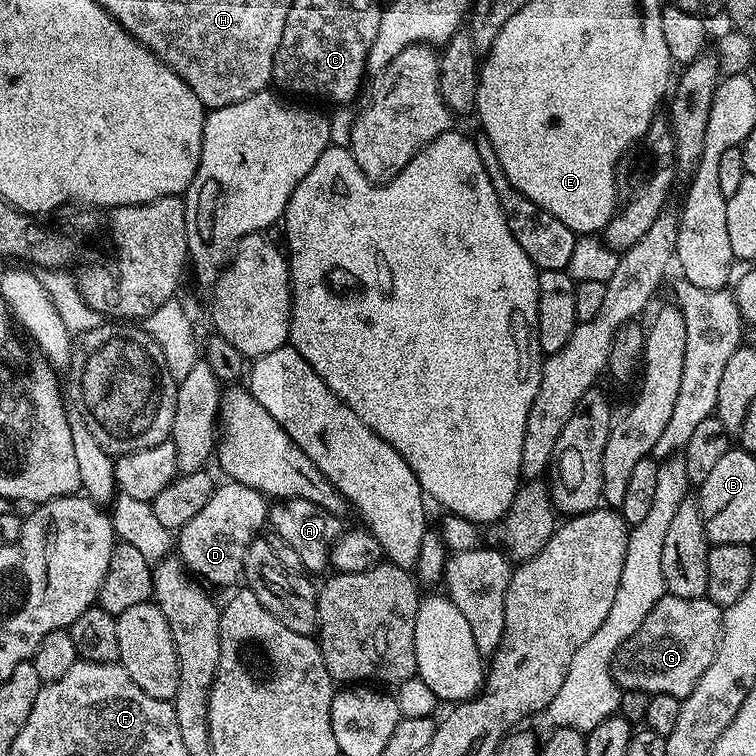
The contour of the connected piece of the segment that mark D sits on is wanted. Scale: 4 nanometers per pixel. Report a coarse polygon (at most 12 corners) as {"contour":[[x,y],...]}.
{"contour":[[250,486],[213,487],[178,529],[197,581],[239,585],[270,504]]}

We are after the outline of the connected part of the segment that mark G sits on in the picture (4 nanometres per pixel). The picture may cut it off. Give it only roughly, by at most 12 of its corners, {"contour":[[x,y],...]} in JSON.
{"contour":[[665,595],[616,651],[623,691],[687,698],[723,611]]}

